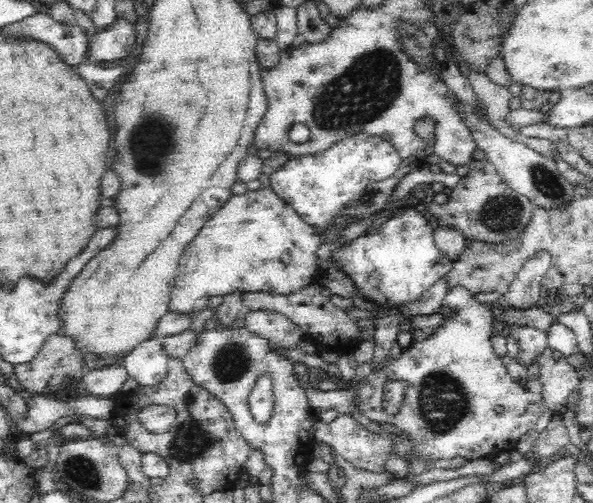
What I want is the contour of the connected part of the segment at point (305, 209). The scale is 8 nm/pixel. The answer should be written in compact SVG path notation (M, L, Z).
M358 133L340 140L326 152L314 156L292 156L269 174L271 188L292 203L308 224L331 228L331 220L340 208L351 207L367 196L367 187L394 176L401 156L391 142L376 135Z

